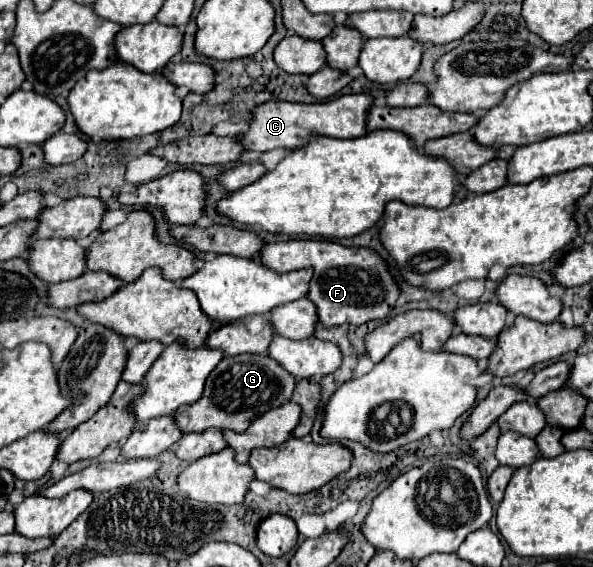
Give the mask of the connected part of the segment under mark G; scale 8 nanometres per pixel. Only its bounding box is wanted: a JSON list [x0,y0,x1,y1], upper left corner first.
[174,356,294,434]

